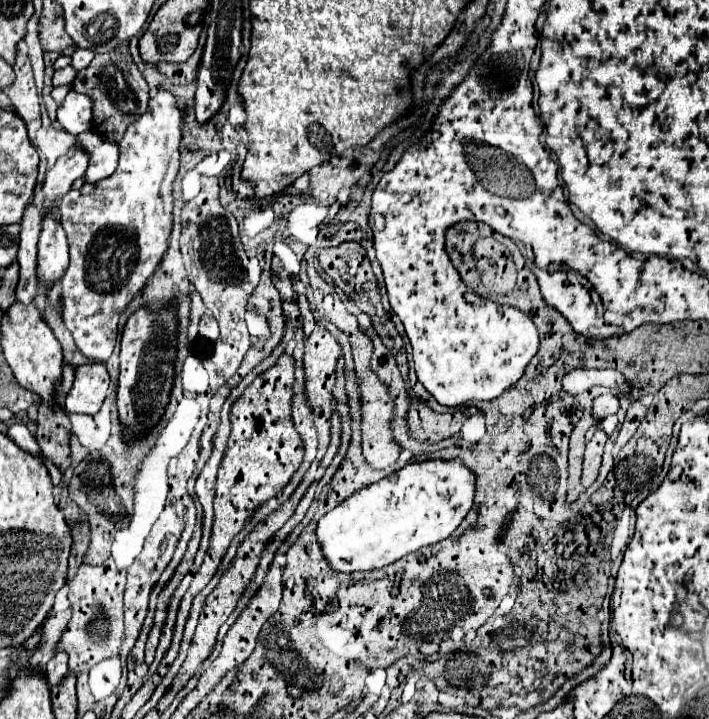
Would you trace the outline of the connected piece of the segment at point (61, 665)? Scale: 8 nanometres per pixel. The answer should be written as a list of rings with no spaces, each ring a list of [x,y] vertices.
[[[55,652],[55,656],[47,662],[45,666],[47,670],[47,682],[51,682],[51,686],[57,686],[61,682],[61,678],[65,678],[67,670],[67,652]]]

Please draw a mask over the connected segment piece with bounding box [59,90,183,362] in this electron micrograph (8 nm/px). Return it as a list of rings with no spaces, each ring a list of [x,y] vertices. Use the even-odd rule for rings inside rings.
[[[159,90],[151,100],[143,116],[139,116],[119,140],[119,166],[117,170],[97,182],[83,184],[79,190],[69,190],[59,202],[59,222],[67,234],[71,264],[61,280],[61,308],[65,328],[71,332],[77,348],[95,362],[105,362],[117,342],[117,324],[121,312],[131,304],[135,296],[147,286],[157,272],[173,230],[173,180],[179,168],[179,140],[181,140],[181,108],[175,96],[167,90]]]

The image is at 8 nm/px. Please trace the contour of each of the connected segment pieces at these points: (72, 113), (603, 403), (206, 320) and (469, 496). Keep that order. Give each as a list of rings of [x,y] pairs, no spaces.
[[[71,90],[57,110],[57,120],[69,134],[87,132],[91,126],[91,100]]]
[[[603,394],[599,398],[595,398],[595,404],[593,404],[593,416],[595,418],[605,418],[609,414],[615,414],[619,410],[619,398],[617,394]]]
[[[203,314],[199,320],[199,334],[209,338],[209,340],[217,340],[219,338],[219,326],[217,320],[211,314]]]
[[[459,460],[409,464],[355,492],[317,524],[317,542],[335,572],[385,568],[405,554],[445,540],[473,506],[475,474]]]

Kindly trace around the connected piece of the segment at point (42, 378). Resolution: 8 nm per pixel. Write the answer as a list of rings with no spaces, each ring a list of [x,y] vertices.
[[[21,302],[11,304],[11,308],[1,318],[1,346],[7,364],[11,366],[21,386],[41,394],[43,402],[47,402],[47,398],[55,398],[55,384],[61,378],[63,354],[59,340],[55,338],[51,328],[43,322],[35,304],[21,304]]]

